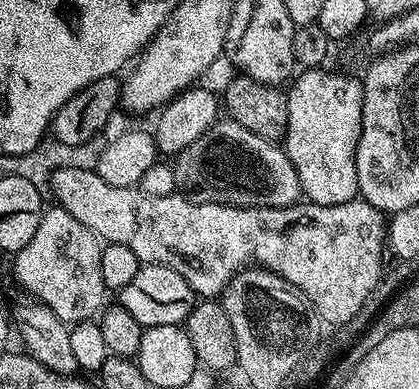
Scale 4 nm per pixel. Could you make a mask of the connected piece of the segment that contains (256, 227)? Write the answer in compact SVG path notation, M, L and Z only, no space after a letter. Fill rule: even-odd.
M85 165L61 166L59 170L51 174L48 190L54 193L54 198L58 201L55 203L61 209L68 211L72 216L76 216L76 220L80 220L80 224L84 224L84 228L91 230L103 243L124 244L124 248L132 248L132 252L136 252L139 263L152 266L167 266L168 268L172 268L172 272L180 272L180 276L184 276L184 280L194 289L195 295L201 296L206 300L221 295L228 283L242 269L258 267L264 270L271 270L276 276L288 280L288 284L292 284L295 290L299 290L302 293L302 297L313 306L314 313L318 315L319 319L325 325L327 322L327 327L335 328L348 323L348 320L352 319L352 316L355 316L356 312L360 311L360 308L363 307L364 300L367 299L368 292L371 292L372 288L375 287L376 283L384 275L384 269L382 269L382 250L384 254L384 241L386 239L388 222L384 217L383 211L376 209L373 204L363 200L361 197L354 198L348 204L332 204L331 206L321 206L309 200L302 200L293 206L285 206L284 208L225 206L224 204L212 204L211 202L195 202L194 199L185 197L178 192L169 194L168 196L148 196L144 191L133 186L129 186L128 188L112 188L106 181L100 180L97 169L87 168Z

